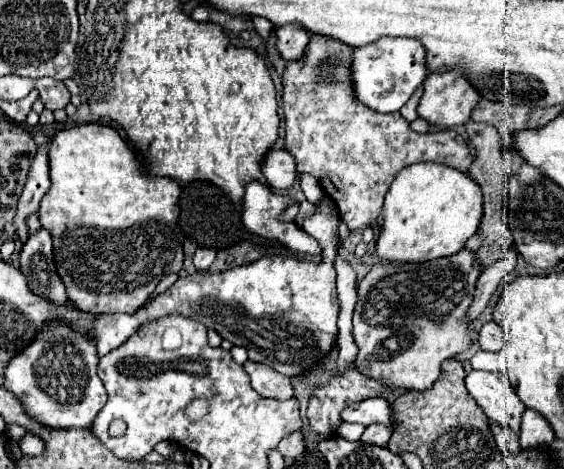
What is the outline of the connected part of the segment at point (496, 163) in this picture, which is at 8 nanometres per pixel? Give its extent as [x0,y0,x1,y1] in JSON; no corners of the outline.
[466,121,512,265]

